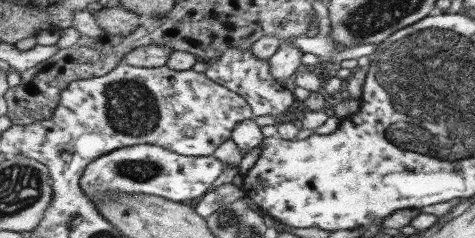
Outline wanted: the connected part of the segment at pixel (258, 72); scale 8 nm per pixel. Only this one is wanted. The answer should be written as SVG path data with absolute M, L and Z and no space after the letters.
M232 47L219 60L210 61L206 73L214 78L221 85L235 90L250 101L254 112L259 115L281 115L285 113L293 103L295 103L295 93L293 92L293 82L281 83L272 72L269 59L260 59L254 54L254 48L242 49L242 47Z

